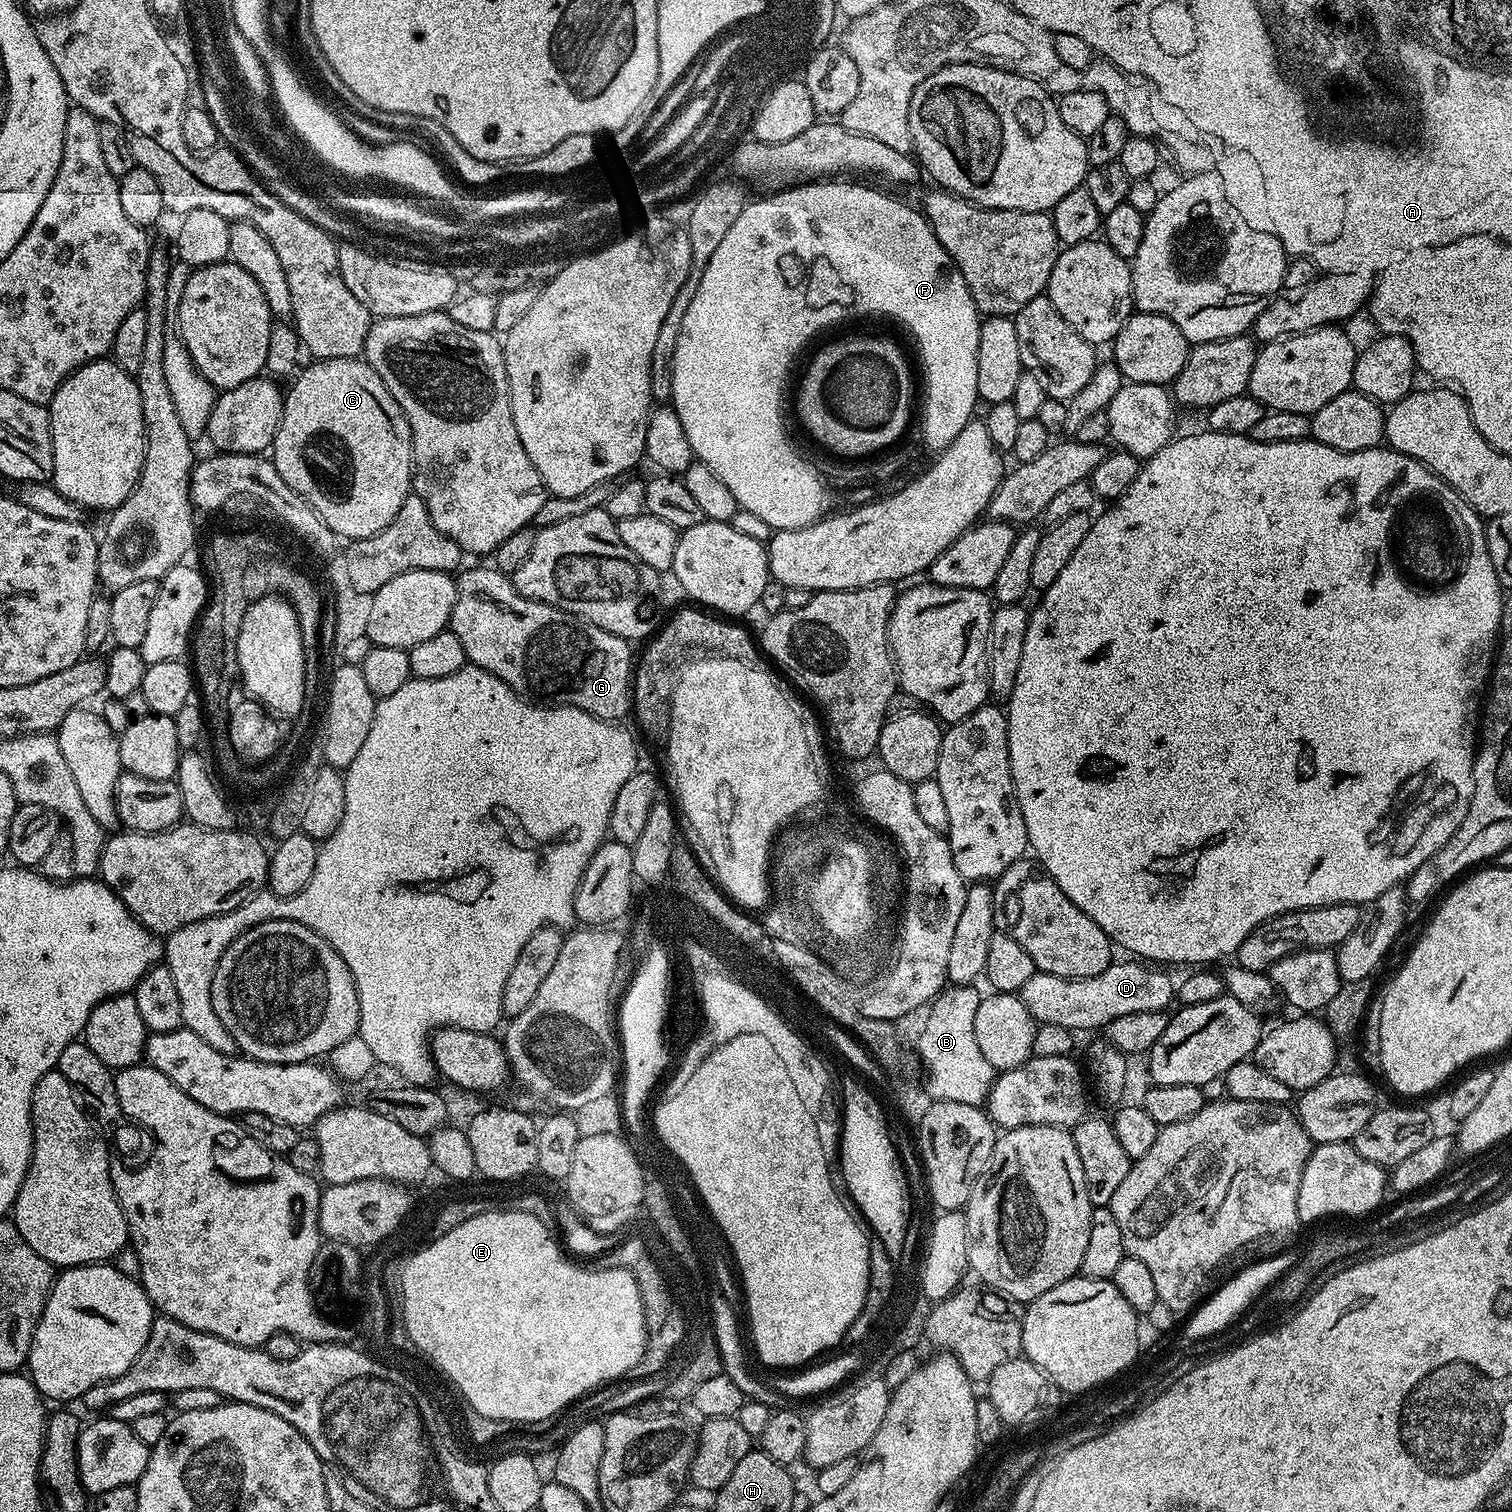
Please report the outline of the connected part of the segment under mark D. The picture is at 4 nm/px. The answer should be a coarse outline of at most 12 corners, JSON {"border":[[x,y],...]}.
{"border":[[1128,958],[1067,980],[1037,971],[1018,995],[1037,1024],[1083,1034],[1165,1011],[1174,980]]}

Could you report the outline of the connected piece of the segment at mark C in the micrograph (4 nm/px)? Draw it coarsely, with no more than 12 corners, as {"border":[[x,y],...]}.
{"border":[[363,359],[284,392],[282,482],[337,537],[413,491],[408,419]]}

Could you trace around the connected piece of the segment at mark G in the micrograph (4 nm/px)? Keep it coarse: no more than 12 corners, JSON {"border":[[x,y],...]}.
{"border":[[456,580],[469,664],[532,702],[632,712],[629,641],[518,594]]}

